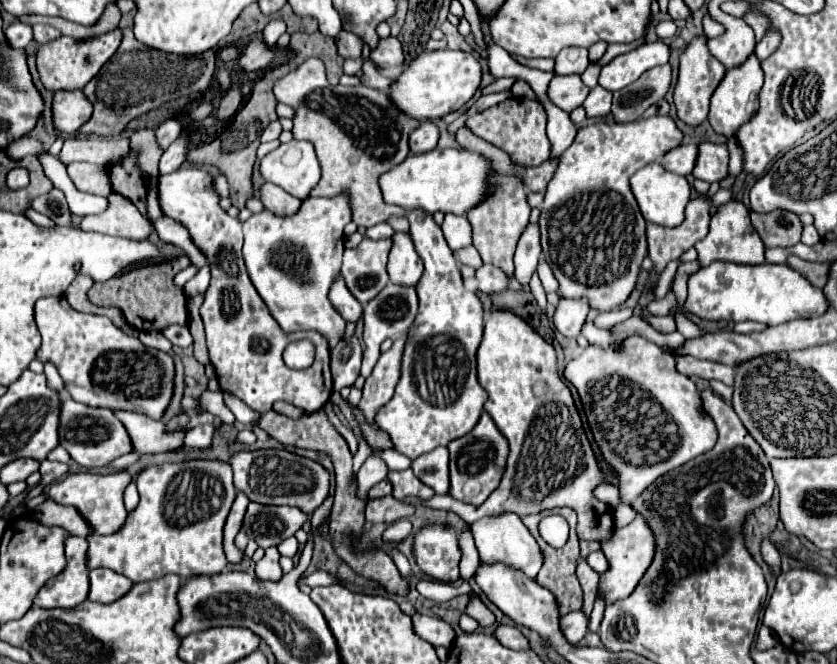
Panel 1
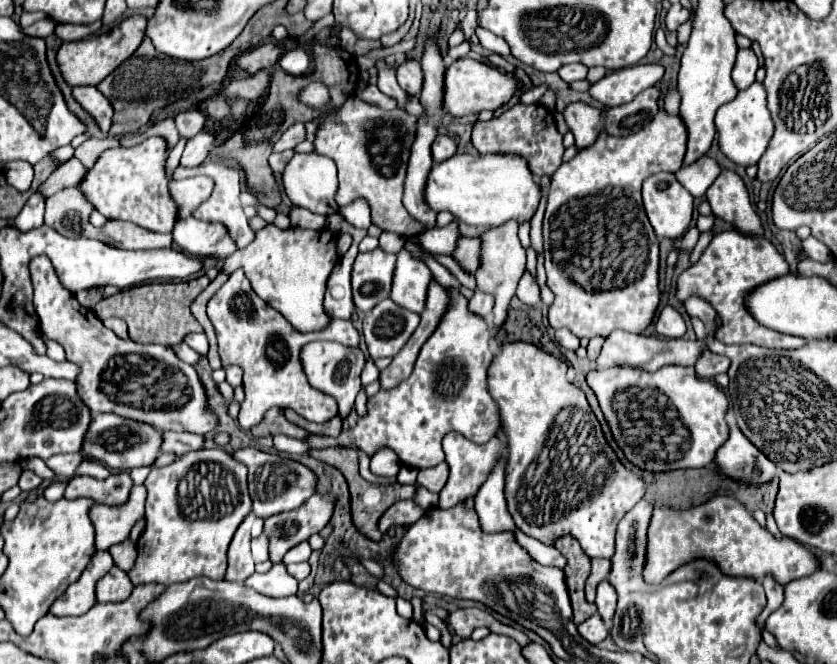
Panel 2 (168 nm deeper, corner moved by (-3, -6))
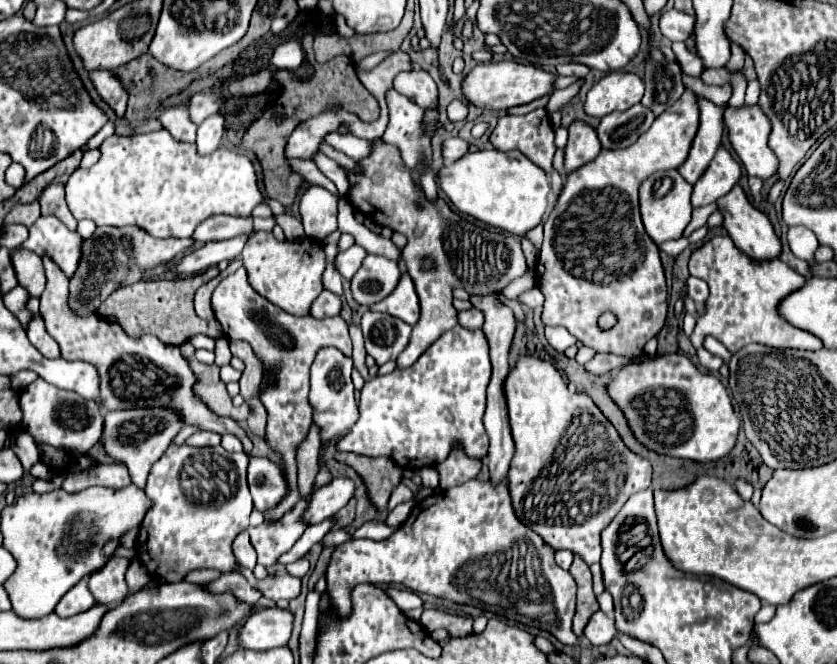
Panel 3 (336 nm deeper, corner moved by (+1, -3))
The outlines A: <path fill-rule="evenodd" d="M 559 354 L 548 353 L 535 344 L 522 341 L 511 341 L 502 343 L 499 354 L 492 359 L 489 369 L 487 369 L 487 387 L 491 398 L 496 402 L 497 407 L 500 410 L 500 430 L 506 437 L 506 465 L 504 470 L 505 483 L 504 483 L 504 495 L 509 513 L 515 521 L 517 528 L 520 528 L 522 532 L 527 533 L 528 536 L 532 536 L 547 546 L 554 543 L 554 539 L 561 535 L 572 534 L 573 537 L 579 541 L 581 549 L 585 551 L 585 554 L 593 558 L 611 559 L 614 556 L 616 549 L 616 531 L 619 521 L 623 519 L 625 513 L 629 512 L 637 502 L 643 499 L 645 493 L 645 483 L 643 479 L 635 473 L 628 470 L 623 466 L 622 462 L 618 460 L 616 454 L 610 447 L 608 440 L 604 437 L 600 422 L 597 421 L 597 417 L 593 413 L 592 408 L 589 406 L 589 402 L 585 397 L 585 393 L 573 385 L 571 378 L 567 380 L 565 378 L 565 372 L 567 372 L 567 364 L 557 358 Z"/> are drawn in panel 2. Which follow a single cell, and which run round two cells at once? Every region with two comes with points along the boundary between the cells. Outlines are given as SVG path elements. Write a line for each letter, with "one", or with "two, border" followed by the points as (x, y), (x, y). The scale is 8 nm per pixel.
A: one

